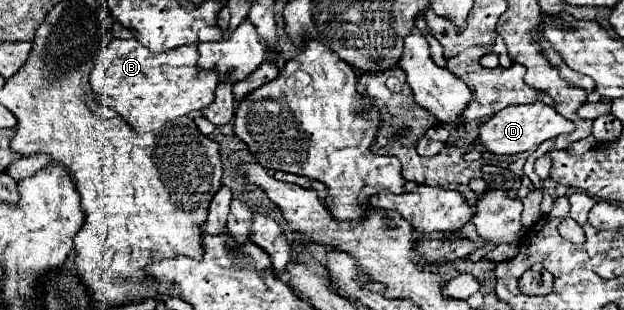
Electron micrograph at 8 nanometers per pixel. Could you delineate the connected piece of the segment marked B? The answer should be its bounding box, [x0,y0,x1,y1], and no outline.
[90,39,218,133]

